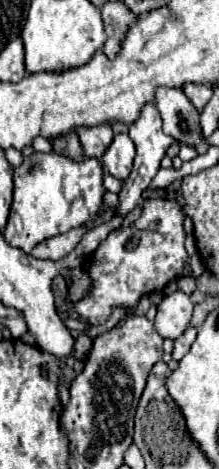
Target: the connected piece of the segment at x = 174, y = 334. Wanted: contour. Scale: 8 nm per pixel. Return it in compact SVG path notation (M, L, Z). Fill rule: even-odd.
M176 290L168 296L164 296L164 300L158 304L158 312L156 312L156 332L162 338L172 338L176 340L186 326L190 324L194 310L194 304L190 300L188 294L184 294L182 290Z

